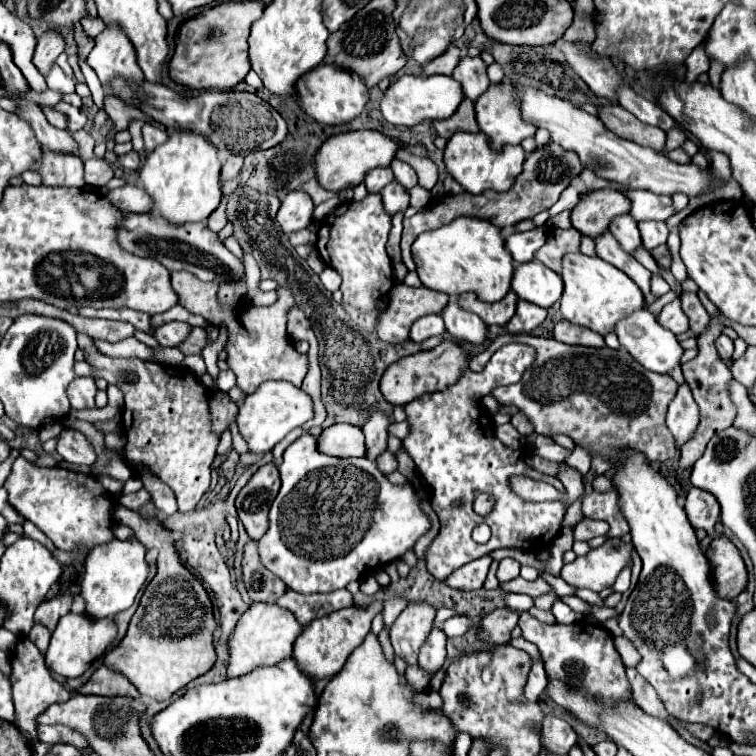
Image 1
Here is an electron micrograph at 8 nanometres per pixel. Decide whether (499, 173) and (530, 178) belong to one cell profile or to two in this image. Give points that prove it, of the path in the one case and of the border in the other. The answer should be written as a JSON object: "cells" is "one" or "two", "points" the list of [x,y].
{"cells":"two","points":[[465,192],[481,194],[488,190],[499,193],[510,191],[513,185],[515,185],[517,177],[522,173],[526,154]]}

